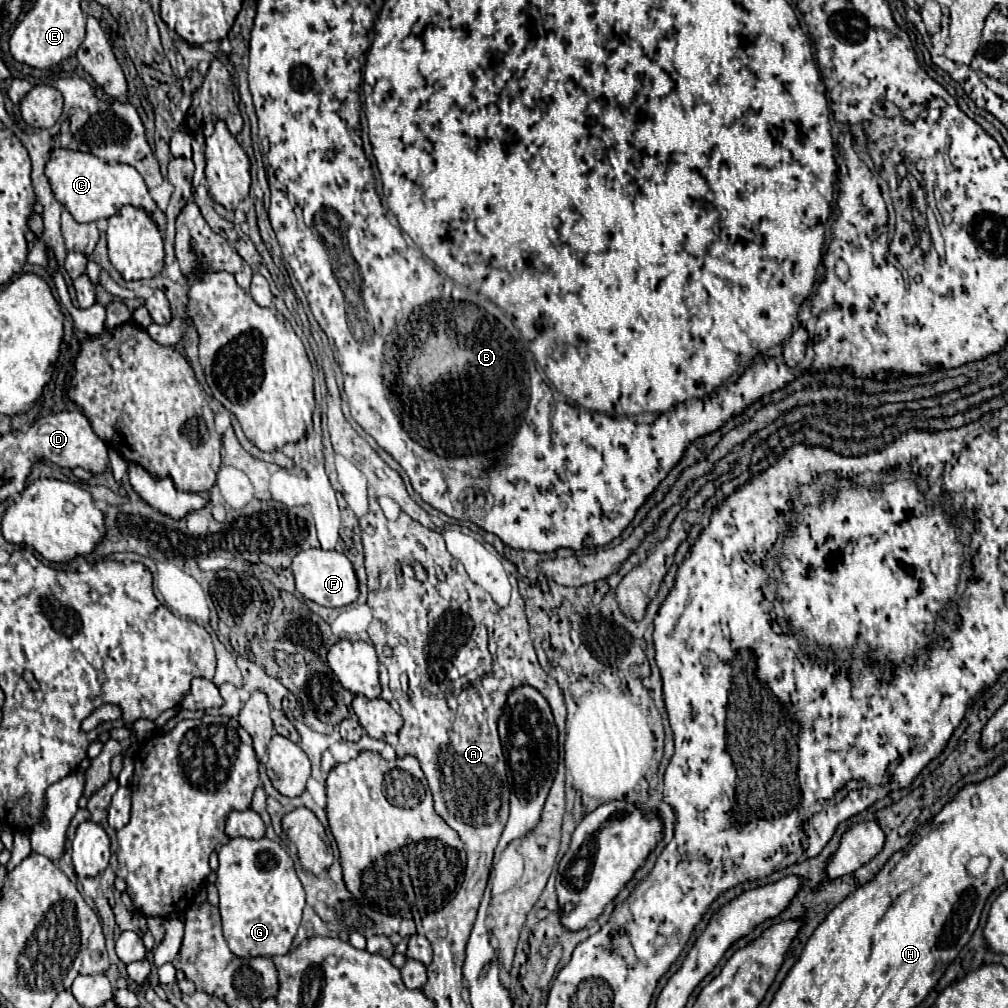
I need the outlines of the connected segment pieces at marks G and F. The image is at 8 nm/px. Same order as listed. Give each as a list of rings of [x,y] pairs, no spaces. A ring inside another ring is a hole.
[[[230,839],[218,853],[218,879],[222,931],[230,951],[240,959],[286,955],[298,931],[304,909],[304,887],[290,855],[274,841]]]
[[[306,549],[300,551],[292,559],[292,573],[296,581],[296,589],[310,601],[324,607],[344,607],[356,601],[358,597],[358,581],[350,559],[338,551],[324,549]]]

